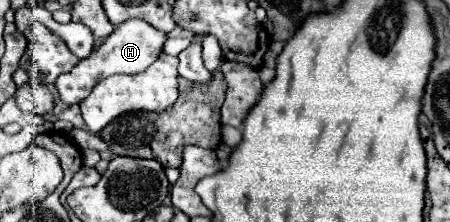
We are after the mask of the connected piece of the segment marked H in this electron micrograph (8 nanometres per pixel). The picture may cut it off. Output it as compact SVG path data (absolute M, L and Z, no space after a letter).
M128 19L120 25L116 25L112 35L104 41L104 45L96 53L82 59L72 71L68 71L68 73L64 73L56 79L56 89L58 89L60 99L64 103L80 103L80 101L84 101L84 97L88 97L92 87L108 75L142 73L162 53L164 41L166 41L166 33L160 33L158 29L152 29L152 25L148 25L146 21Z

